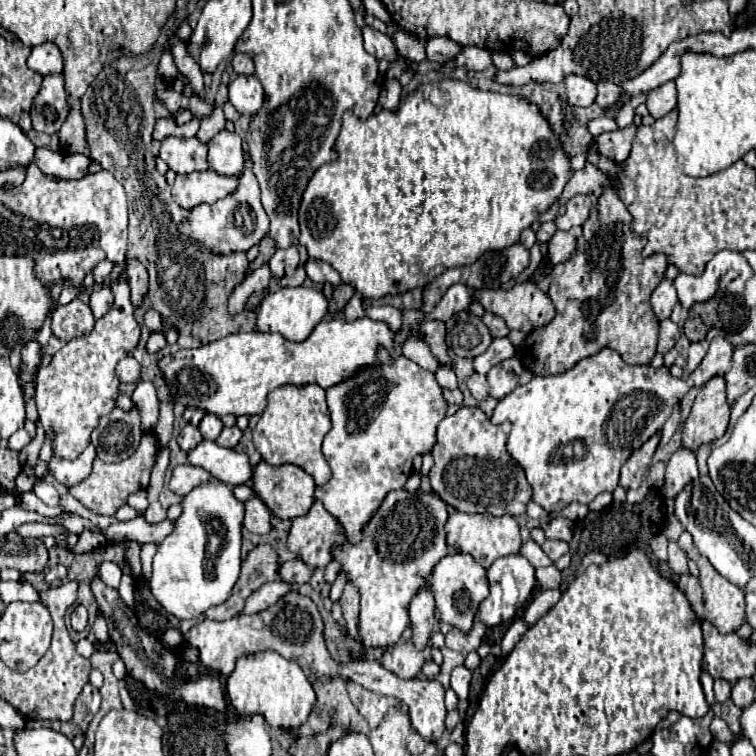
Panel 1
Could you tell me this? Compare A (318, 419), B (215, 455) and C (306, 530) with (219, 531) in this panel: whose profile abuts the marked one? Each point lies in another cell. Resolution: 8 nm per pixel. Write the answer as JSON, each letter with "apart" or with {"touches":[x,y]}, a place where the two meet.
{"A":"apart","B":{"touches":[222,482]},"C":"apart"}

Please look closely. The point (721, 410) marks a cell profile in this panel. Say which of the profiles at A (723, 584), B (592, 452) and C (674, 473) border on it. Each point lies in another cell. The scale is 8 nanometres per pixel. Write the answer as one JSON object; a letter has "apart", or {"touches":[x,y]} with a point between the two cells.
{"A":"apart","B":{"touches":[711,378]},"C":{"touches":[688,448]}}

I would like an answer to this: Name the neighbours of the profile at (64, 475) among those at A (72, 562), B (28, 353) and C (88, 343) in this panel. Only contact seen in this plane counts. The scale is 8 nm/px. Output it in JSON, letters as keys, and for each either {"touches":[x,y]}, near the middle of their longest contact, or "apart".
{"A":"apart","B":"apart","C":{"touches":[74,458]}}

